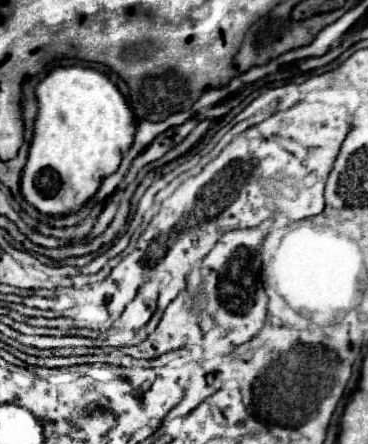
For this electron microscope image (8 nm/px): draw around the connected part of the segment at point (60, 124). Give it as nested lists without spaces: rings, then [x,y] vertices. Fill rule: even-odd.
[[[58,67],[36,87],[38,115],[34,125],[34,139],[28,153],[28,163],[22,171],[20,189],[24,199],[46,215],[68,215],[76,213],[100,187],[100,183],[112,175],[130,149],[136,133],[134,113],[118,87],[100,71],[92,67]]]

